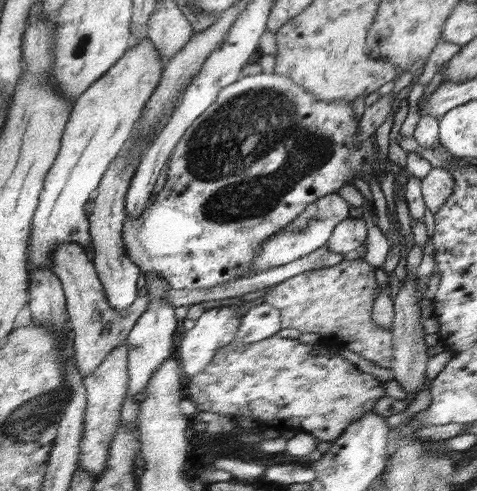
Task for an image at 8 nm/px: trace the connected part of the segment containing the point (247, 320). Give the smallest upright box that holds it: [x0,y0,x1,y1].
[228,302,282,348]

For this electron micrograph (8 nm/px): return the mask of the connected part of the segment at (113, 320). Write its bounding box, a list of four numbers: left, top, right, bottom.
[51,243,152,375]

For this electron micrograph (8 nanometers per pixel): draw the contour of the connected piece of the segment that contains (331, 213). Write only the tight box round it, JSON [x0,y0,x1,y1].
[250,193,350,274]

